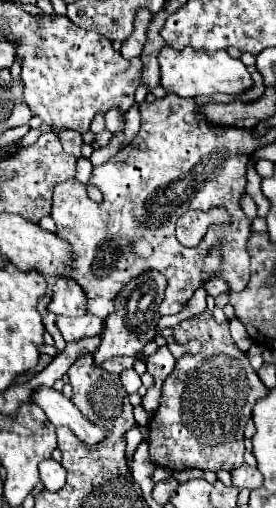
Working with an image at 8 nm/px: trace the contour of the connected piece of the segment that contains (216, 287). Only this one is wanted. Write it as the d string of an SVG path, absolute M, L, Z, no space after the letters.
M212 277L206 283L206 293L212 295L212 297L218 297L220 293L226 293L226 291L230 291L230 287L228 287L228 283L222 277Z

